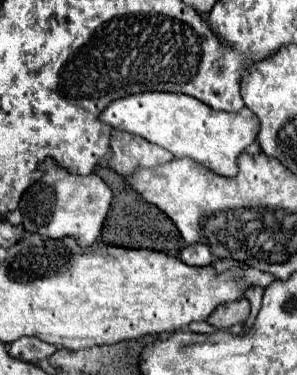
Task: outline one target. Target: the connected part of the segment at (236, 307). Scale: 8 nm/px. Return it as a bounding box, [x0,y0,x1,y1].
[207,300,249,330]

